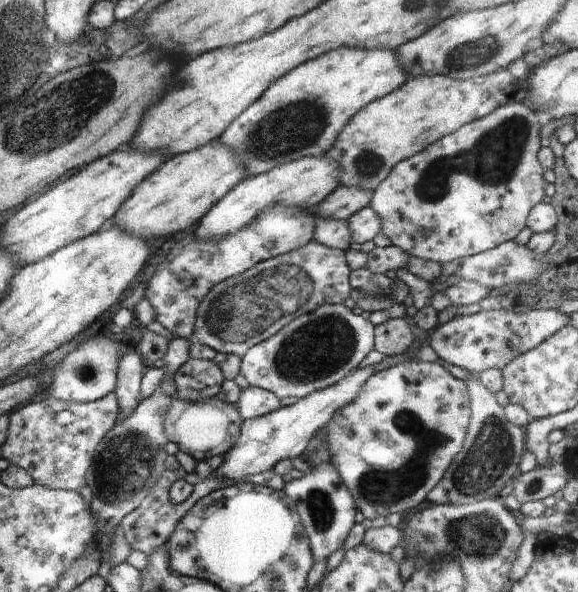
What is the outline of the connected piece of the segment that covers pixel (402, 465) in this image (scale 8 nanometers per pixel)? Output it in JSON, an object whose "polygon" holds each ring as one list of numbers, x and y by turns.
{"polygon":[[406,361,406,363,393,365,389,369,378,371,378,373,372,375,372,377,364,383,364,389,360,391,360,395,356,397,352,403,348,403,344,409,340,409,325,427,328,431,328,439,326,439,326,441,328,441,327,449,330,451,331,464,335,465,341,481,348,487,350,493,352,493,357,510,362,512,365,518,370,518,371,520,393,513,408,516,412,509,427,499,428,493,431,493,436,483,444,477,446,469,448,469,454,457,460,452,467,435,470,415,470,399,466,385,464,385,464,382,461,380,452,377,452,375,437,362,425,363,424,361]]}

